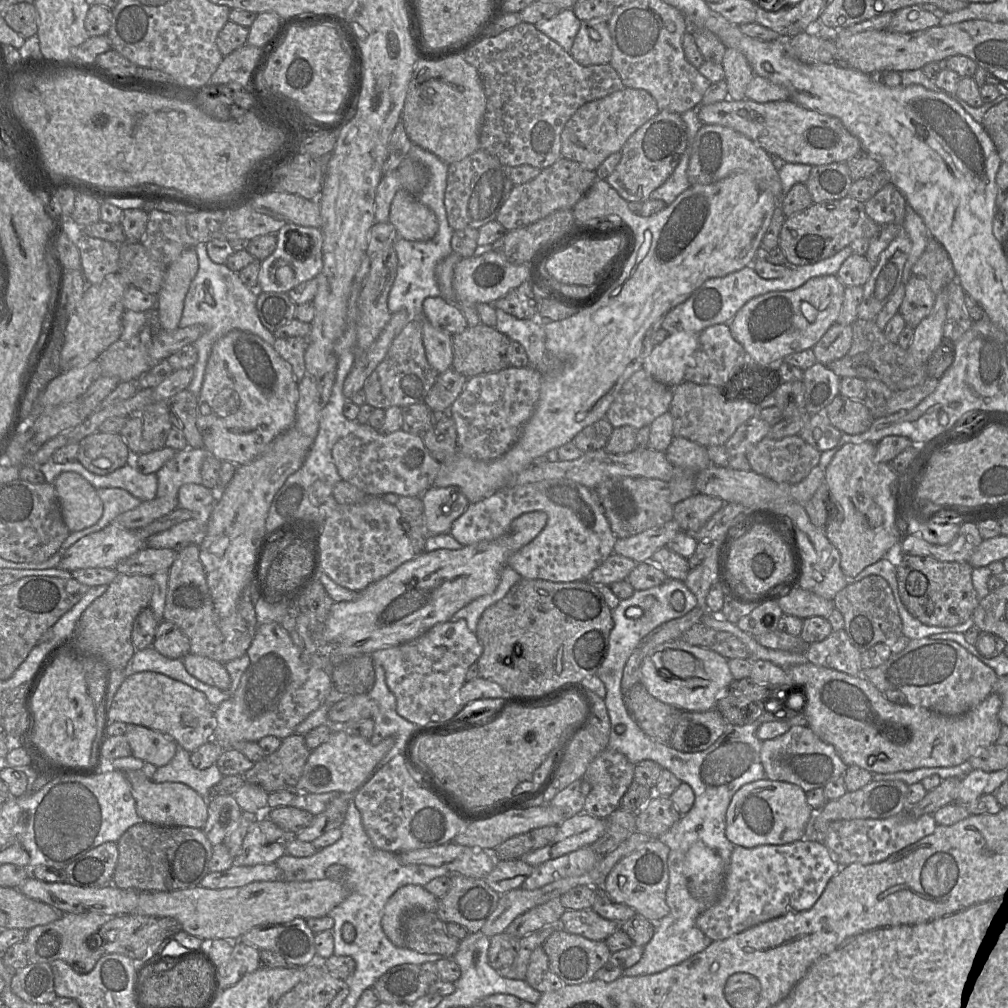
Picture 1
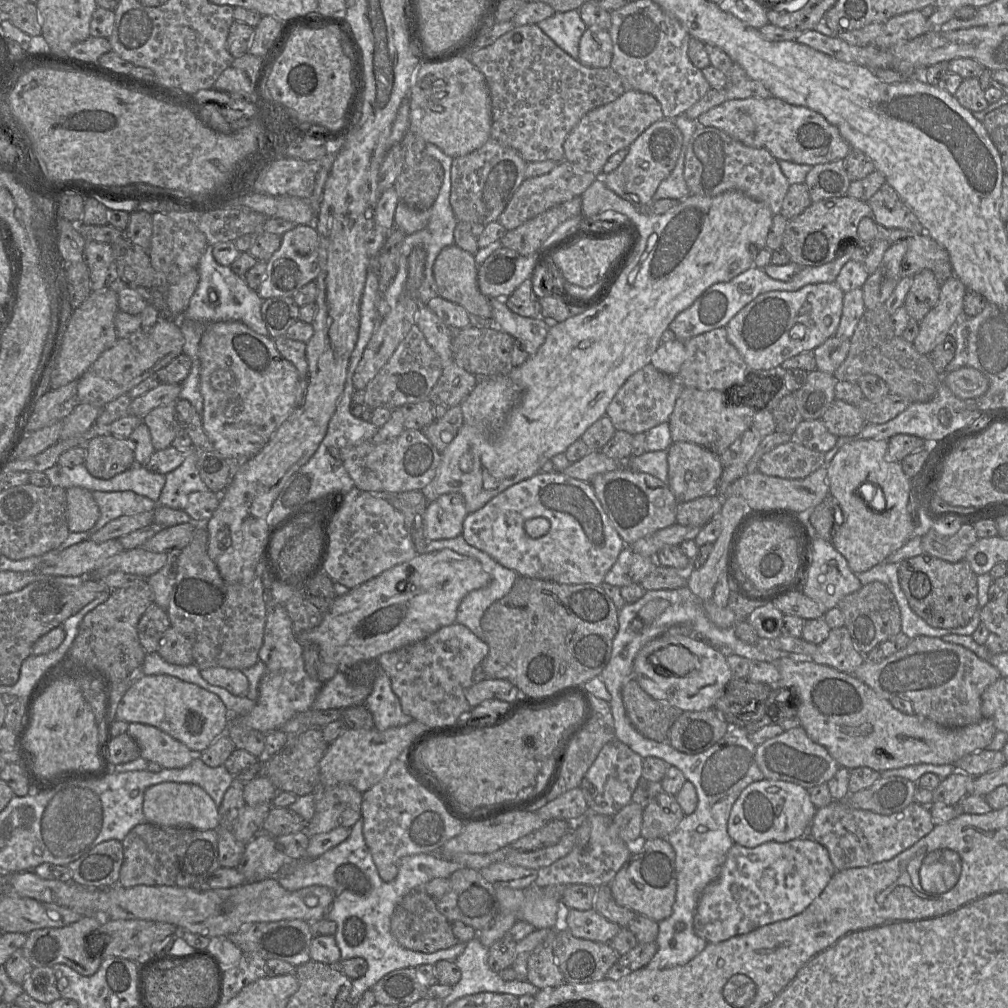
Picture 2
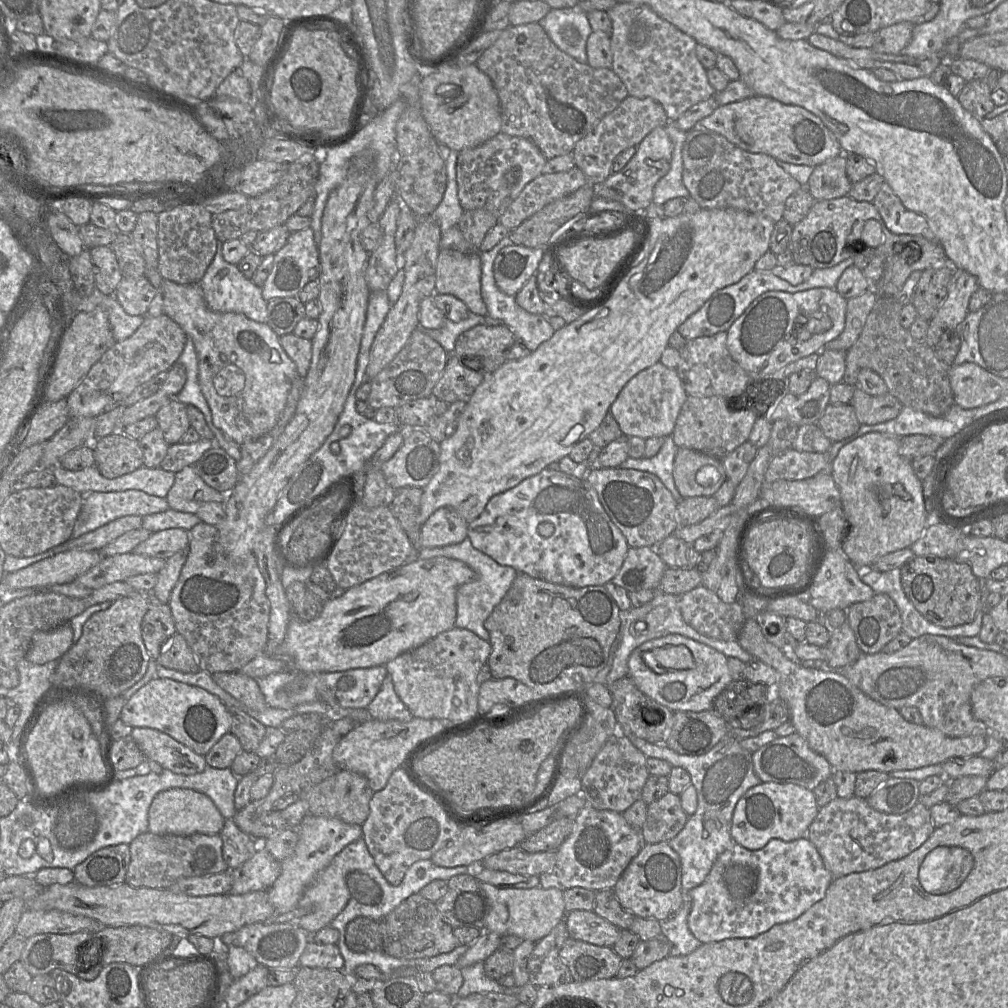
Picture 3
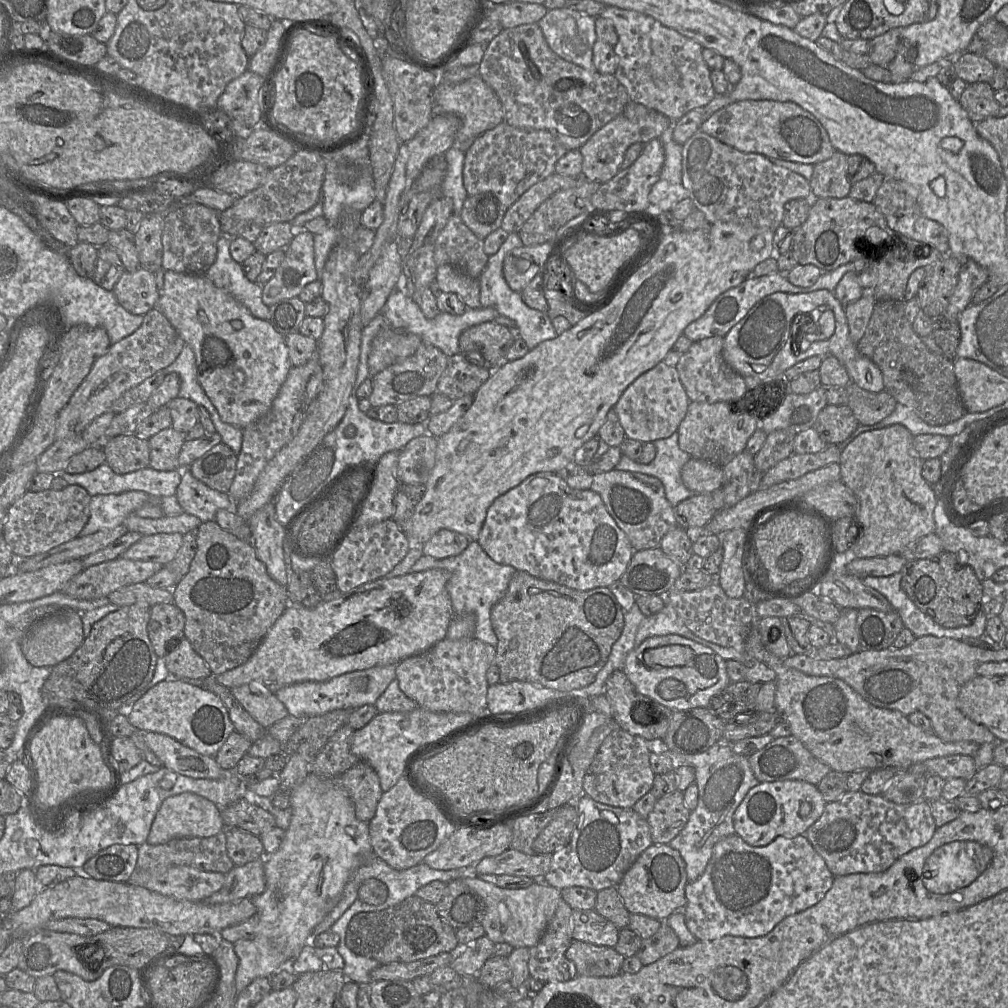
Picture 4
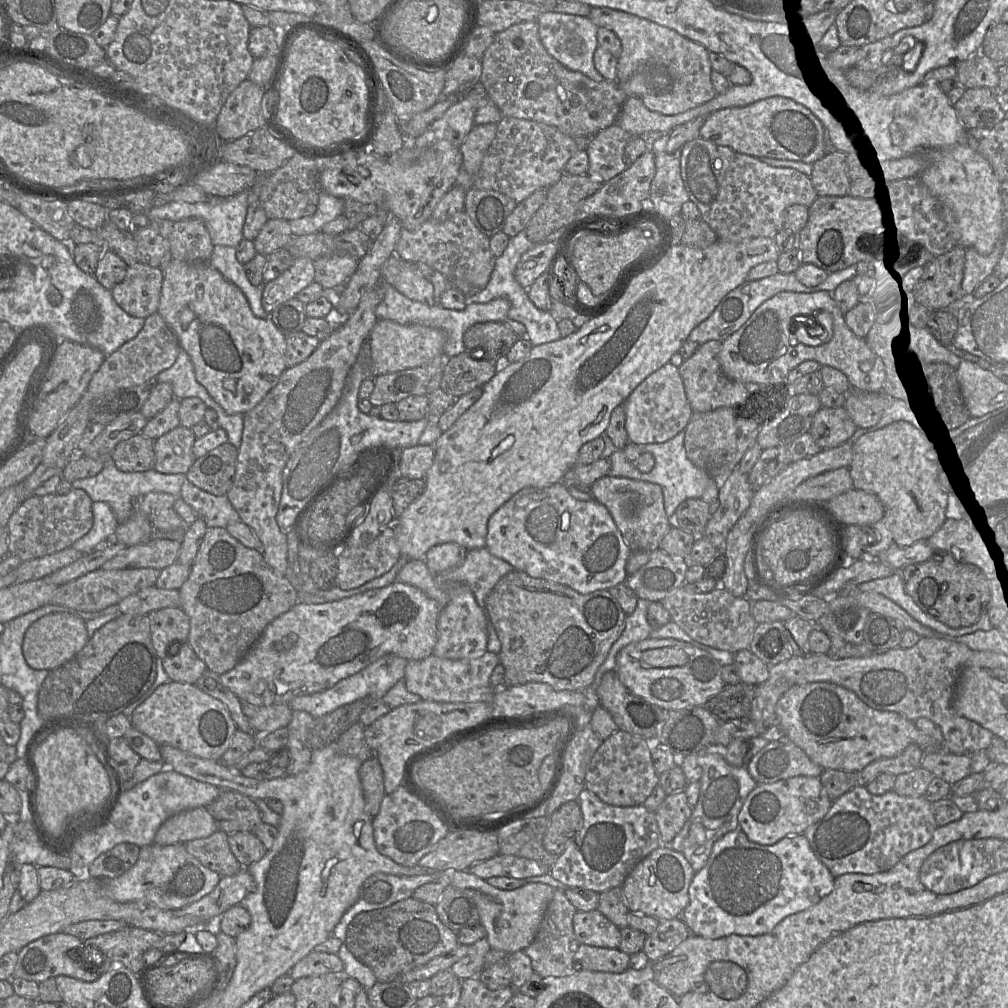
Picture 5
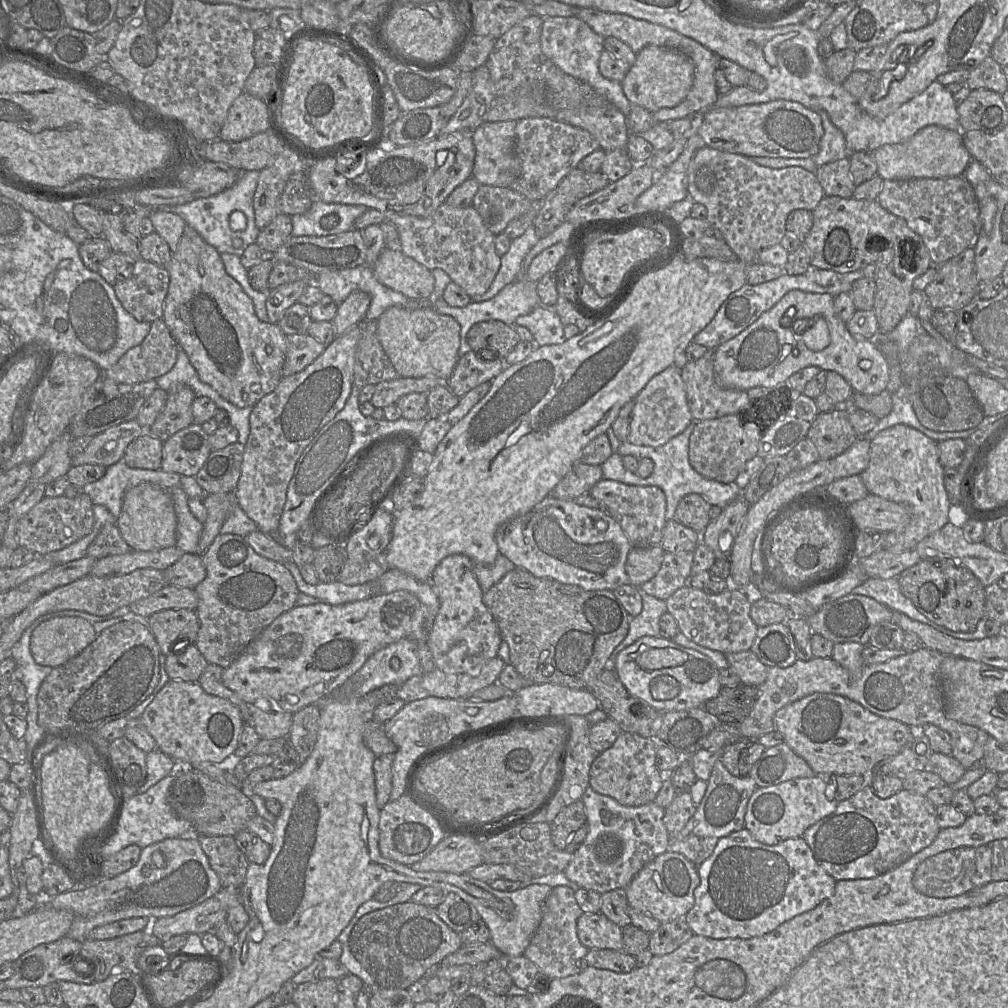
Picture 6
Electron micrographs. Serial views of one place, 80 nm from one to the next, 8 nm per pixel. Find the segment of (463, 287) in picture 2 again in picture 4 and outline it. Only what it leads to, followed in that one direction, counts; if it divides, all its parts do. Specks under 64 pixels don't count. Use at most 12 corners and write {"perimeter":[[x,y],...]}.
{"perimeter":[[449,265],[437,267],[439,291],[481,308],[479,278]]}

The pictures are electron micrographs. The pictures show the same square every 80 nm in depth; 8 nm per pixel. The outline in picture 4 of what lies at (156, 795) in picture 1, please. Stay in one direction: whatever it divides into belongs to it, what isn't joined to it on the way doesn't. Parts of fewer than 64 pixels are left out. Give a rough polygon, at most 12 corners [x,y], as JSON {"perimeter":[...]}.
{"perimeter":[[191,792],[166,798],[147,838],[205,838],[224,830],[219,809]]}

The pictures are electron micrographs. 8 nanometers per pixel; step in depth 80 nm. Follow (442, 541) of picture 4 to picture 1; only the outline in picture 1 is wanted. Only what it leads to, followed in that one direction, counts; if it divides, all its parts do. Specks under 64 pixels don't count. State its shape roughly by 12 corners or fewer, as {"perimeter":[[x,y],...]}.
{"perimeter":[[455,486],[421,495],[429,535],[449,533],[470,504]]}

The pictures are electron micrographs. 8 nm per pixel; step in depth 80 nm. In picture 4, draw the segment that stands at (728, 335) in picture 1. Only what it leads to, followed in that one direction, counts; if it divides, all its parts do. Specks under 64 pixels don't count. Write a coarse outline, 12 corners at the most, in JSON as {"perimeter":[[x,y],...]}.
{"perimeter":[[724,337],[693,342],[676,369],[691,402],[732,402],[745,379]]}

